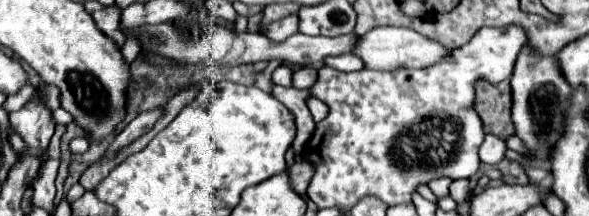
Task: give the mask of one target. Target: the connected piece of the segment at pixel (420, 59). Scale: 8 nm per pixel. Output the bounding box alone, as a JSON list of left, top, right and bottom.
[351,26,449,70]

